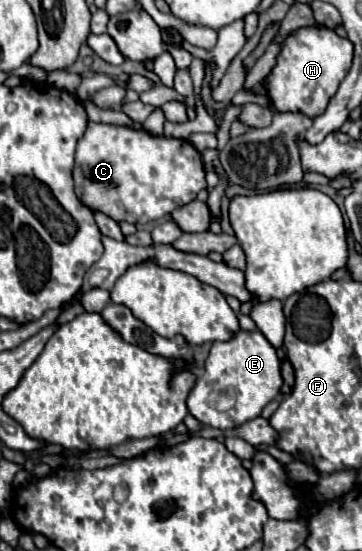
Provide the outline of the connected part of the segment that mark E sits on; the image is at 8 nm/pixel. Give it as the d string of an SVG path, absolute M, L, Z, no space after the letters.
M240 330L228 342L214 342L206 358L206 370L188 396L188 410L202 424L230 430L260 416L262 408L278 396L282 388L280 360L274 346L260 330Z

